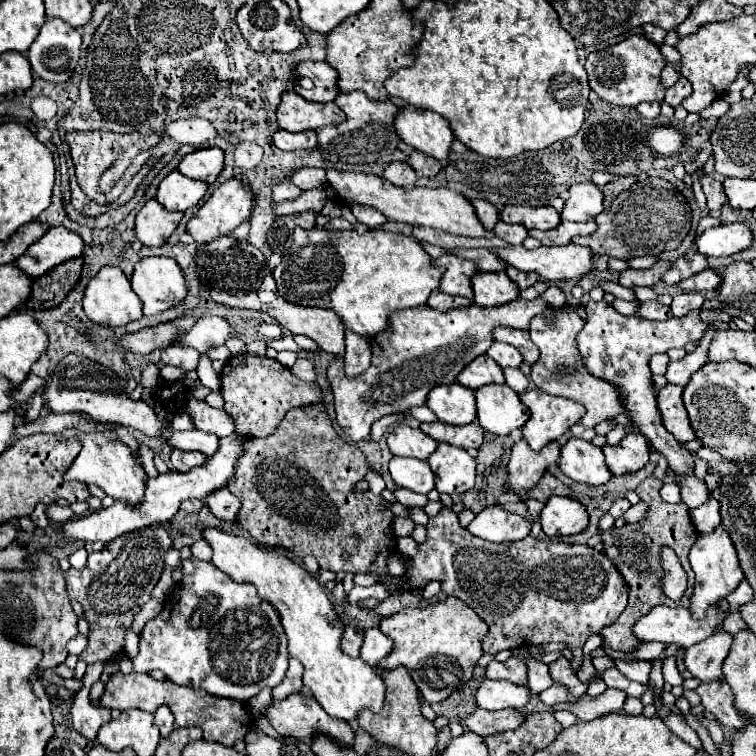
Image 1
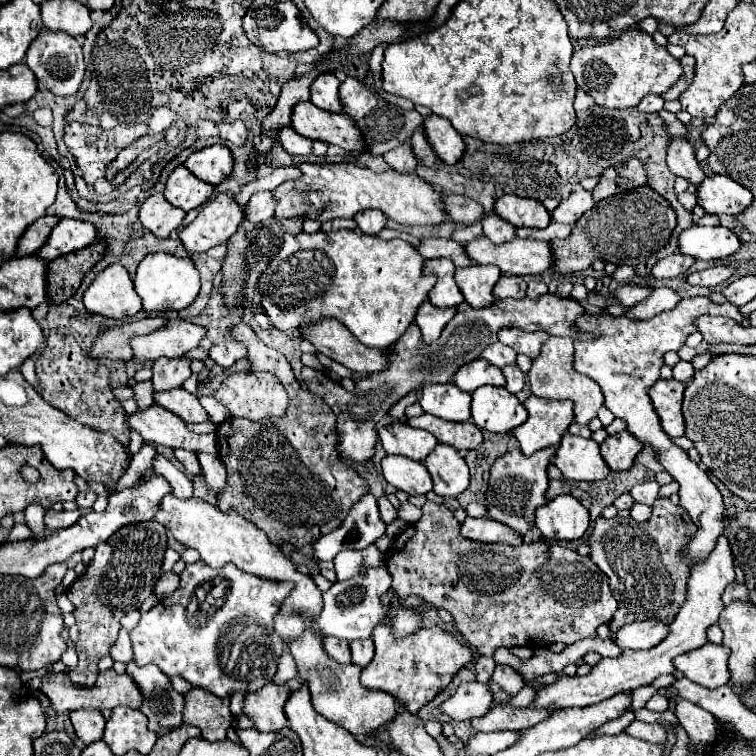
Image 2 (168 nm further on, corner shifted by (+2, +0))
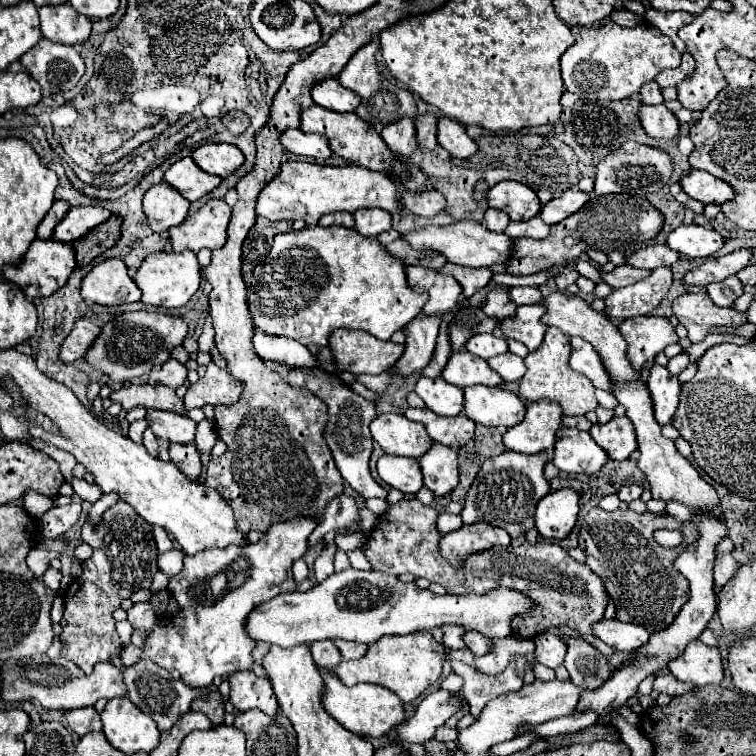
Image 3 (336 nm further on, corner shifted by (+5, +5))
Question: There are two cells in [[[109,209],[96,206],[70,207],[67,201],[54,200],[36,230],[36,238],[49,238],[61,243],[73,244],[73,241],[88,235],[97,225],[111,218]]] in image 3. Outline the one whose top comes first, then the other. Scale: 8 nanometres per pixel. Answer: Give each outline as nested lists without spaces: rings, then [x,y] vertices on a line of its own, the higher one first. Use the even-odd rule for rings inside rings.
[[[54,200],[53,205],[49,211],[47,211],[45,217],[43,217],[36,230],[36,238],[46,240],[52,238],[53,230],[65,217],[70,206],[67,201]]]
[[[100,206],[70,207],[63,220],[55,226],[52,239],[73,244],[73,241],[88,235],[92,229],[104,224],[111,216],[109,209]]]

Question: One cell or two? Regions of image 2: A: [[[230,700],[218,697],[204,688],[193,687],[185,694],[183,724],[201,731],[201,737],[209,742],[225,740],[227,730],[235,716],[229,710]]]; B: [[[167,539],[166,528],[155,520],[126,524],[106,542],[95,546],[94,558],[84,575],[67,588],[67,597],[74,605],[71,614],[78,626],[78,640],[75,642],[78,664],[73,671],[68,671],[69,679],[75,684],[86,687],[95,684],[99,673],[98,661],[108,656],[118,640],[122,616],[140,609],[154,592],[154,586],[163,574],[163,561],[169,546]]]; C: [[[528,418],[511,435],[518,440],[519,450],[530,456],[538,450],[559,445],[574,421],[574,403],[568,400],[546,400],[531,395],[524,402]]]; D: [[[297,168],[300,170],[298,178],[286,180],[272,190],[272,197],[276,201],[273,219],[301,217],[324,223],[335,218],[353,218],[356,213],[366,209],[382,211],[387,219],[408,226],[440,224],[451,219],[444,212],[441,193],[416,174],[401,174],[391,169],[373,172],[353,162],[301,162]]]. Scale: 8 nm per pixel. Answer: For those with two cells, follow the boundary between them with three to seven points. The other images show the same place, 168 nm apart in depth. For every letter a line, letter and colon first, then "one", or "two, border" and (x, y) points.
A: one
B: one
C: one
D: one

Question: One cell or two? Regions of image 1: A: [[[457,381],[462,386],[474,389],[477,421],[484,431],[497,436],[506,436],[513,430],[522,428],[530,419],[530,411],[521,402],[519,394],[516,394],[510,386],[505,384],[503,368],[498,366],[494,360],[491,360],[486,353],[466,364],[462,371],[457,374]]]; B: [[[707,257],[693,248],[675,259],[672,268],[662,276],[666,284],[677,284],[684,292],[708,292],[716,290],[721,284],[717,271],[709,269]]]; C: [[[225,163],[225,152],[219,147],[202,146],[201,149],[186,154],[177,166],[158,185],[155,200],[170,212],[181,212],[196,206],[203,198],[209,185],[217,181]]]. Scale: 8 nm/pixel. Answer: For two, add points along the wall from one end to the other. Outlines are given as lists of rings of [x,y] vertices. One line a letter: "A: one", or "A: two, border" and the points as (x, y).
A: two, border (504, 384), (490, 383), (482, 385), (475, 391)
B: two, border (708, 269), (682, 279), (678, 284)
C: two, border (177, 170), (187, 177), (200, 179), (208, 185)

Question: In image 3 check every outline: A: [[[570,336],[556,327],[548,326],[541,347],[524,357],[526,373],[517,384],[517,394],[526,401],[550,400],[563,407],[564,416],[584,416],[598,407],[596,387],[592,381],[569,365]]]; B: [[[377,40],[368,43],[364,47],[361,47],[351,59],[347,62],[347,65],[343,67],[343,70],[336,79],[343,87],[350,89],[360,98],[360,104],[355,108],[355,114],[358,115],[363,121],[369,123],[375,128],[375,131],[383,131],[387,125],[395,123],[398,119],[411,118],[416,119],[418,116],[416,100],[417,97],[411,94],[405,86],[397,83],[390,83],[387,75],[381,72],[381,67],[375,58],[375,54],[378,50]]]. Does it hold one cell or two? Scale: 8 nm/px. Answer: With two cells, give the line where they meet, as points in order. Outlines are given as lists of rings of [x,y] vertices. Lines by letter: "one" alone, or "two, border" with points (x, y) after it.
A: one
B: one

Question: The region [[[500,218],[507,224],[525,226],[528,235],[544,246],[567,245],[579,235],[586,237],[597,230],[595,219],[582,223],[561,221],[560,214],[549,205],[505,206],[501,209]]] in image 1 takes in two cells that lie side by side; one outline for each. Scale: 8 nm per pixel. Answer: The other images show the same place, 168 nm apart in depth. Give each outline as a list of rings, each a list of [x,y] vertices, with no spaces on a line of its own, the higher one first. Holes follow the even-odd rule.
[[[505,206],[500,212],[501,221],[512,225],[522,225],[527,230],[553,230],[561,224],[560,214],[548,206]]]
[[[595,219],[589,222],[561,221],[561,224],[553,230],[531,229],[528,232],[531,238],[538,240],[544,246],[567,245],[573,243],[579,235],[589,236],[595,233],[597,224]]]

